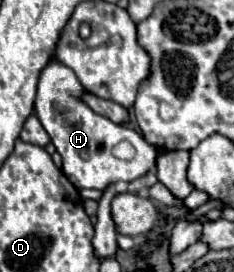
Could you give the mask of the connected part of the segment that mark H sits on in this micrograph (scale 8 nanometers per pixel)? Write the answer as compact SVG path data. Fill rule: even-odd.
M51 60L39 78L35 114L41 120L43 128L47 130L57 152L61 154L63 158L61 168L63 174L71 180L71 184L79 190L81 188L105 190L109 184L115 184L119 180L131 182L153 170L157 160L157 148L145 142L145 138L135 130L127 130L125 126L95 114L89 106L83 106L83 102L79 102L79 94L83 94L83 86L75 78L73 70ZM121 142L129 142L137 150L131 160L119 160L113 154L113 148L119 146Z

